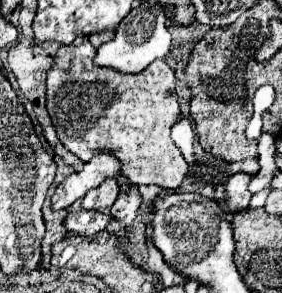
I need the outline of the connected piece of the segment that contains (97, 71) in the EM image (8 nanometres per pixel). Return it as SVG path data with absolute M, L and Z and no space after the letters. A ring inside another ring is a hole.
M78 36L72 44L58 48L54 64L48 70L46 108L60 142L82 162L88 162L96 150L112 152L122 162L122 174L130 180L130 184L156 184L168 190L180 188L184 180L190 180L190 166L178 146L170 140L170 130L180 118L174 70L164 60L156 60L146 68L146 72L142 70L138 74L120 74L114 68L96 66L92 60L94 56L96 48L88 42L86 36Z

